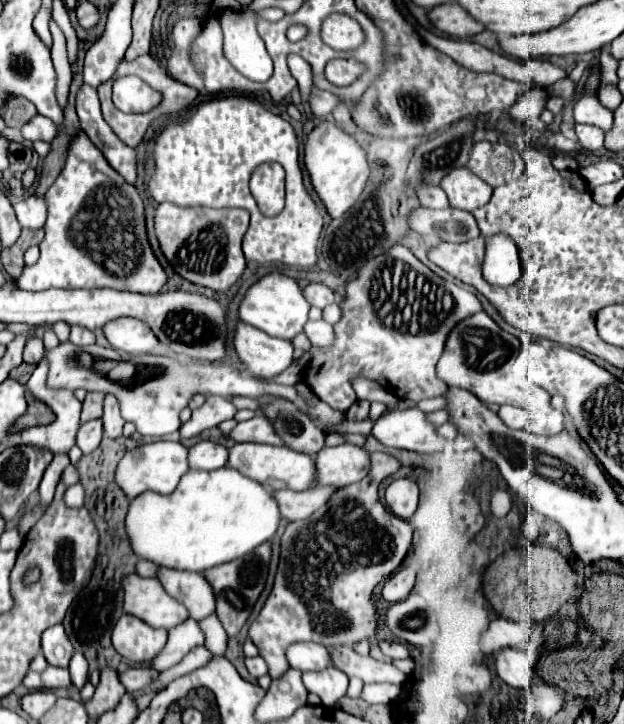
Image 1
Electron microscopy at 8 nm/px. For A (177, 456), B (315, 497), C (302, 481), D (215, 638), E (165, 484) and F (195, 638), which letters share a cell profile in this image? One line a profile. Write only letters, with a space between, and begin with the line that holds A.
A E
B
C
D
F

